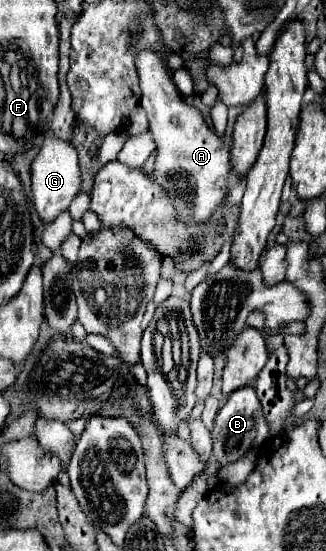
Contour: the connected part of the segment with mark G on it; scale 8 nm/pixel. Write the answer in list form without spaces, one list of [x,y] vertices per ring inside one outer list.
[[[46,136],[40,146],[40,152],[32,162],[30,176],[34,208],[38,210],[42,222],[52,222],[62,210],[68,210],[68,204],[80,192],[80,168],[76,148],[58,136]]]

